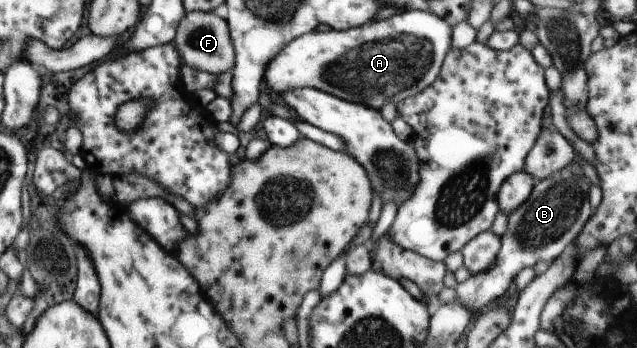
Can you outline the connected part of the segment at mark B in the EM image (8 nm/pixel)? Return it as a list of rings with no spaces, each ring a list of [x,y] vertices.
[[[577,159],[552,176],[536,182],[527,201],[509,213],[507,231],[500,237],[501,249],[495,257],[495,263],[487,271],[472,275],[462,283],[457,282],[455,301],[463,303],[472,314],[477,315],[483,307],[505,295],[519,271],[533,267],[539,261],[548,264],[555,261],[565,247],[573,243],[591,217],[589,185],[591,182]]]

